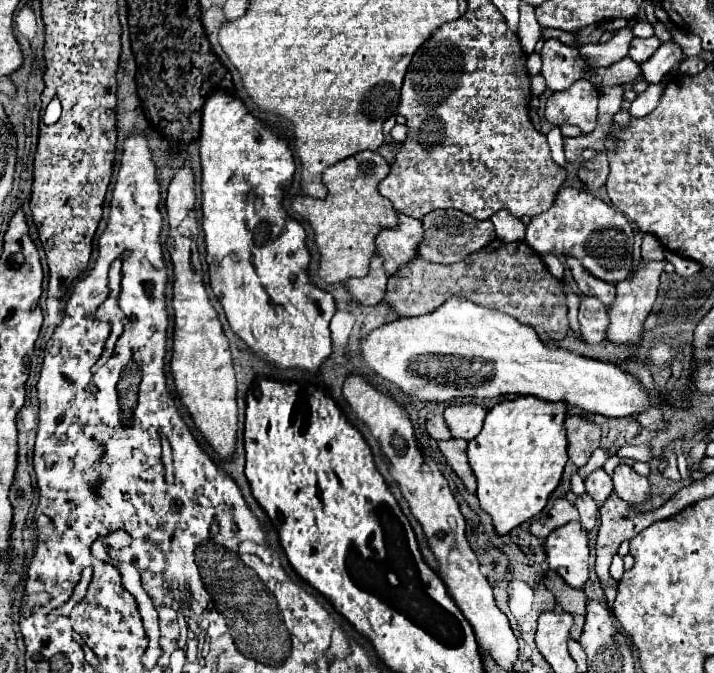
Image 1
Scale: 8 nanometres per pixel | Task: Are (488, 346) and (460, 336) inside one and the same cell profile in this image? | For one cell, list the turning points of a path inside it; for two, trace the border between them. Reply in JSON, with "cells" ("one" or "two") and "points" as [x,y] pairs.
{"cells":"one","points":[[468,347]]}

